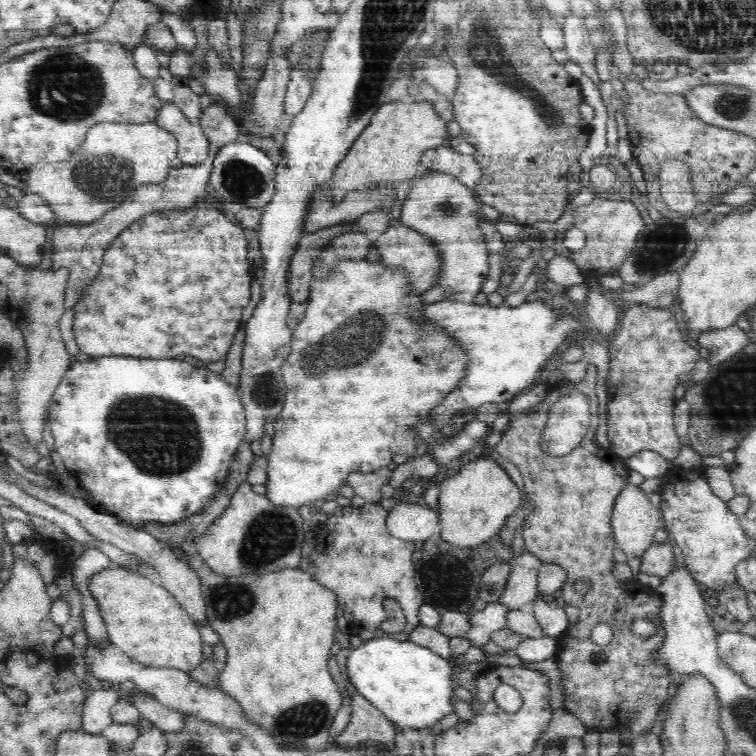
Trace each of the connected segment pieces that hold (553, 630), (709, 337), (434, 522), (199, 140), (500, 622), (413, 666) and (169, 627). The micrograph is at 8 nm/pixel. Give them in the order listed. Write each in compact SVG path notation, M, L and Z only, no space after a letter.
M551 598L534 599L532 614L542 627L544 635L558 637L570 626L564 604Z
M737 324L726 327L725 330L709 331L697 339L699 346L710 351L708 362L711 365L720 364L724 360L740 353L750 343L748 333L738 328Z
M400 502L389 510L385 522L388 532L408 542L429 540L440 528L437 511L418 503Z
M168 102L158 109L155 121L164 130L171 131L179 142L177 157L187 165L199 165L210 156L209 140L199 123L188 119L179 107Z
M499 601L487 604L483 610L476 611L469 616L471 628L465 637L478 648L488 644L493 632L507 626L508 611L510 611L509 608Z
M388 635L375 638L352 649L346 660L348 680L361 694L398 728L428 728L452 712L452 668L440 654Z
M116 565L95 574L88 587L104 619L109 642L128 654L134 662L189 672L205 658L198 626L160 582L152 582L142 574Z

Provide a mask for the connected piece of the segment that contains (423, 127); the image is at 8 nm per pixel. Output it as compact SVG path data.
M382 104L372 116L368 126L354 140L352 148L338 164L332 174L330 184L331 202L334 206L342 202L349 192L358 192L358 188L369 186L374 188L385 182L393 188L410 184L417 178L421 154L444 144L442 136L446 136L446 124L430 104Z

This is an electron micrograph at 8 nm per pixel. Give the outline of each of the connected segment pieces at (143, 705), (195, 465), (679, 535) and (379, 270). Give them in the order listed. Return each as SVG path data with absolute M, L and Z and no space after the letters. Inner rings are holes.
M138 693L131 700L141 716L153 722L154 727L160 730L178 732L184 726L186 717L180 711L164 706L148 694Z
M116 355L92 357L84 362L74 362L56 387L47 412L55 451L58 452L58 456L62 458L69 472L77 479L80 488L86 492L85 500L98 512L112 515L119 522L136 530L142 529L142 526L148 522L159 522L159 524L180 522L204 510L208 506L208 500L212 500L214 494L230 476L232 460L244 440L245 432L245 409L238 395L238 389L224 381L220 374L213 373L204 366L192 366L182 357L154 360L154 358L130 358L130 356Z
M694 469L684 472L668 470L662 478L659 509L664 528L670 540L679 549L684 562L690 567L696 582L714 593L736 583L736 565L749 557L750 541L739 523L739 517L731 513L727 501L714 496L705 478Z
M347 259L337 263L336 274L330 280L322 280L318 288L312 288L312 292L309 292L310 304L304 312L300 325L292 334L288 358L280 366L287 394L283 410L273 423L275 434L271 451L267 455L269 465L267 481L264 484L267 498L270 498L274 506L292 506L297 510L300 510L302 506L317 507L326 499L334 497L351 472L369 473L380 467L392 466L390 462L392 454L414 456L418 435L413 426L418 423L426 423L425 420L429 420L430 410L436 408L444 400L444 396L456 385L459 385L467 363L462 345L458 345L458 341L454 337L448 337L440 325L432 325L432 323L424 321L421 316L424 306L420 304L420 296L410 292L408 284L406 284L406 276L408 274L402 267L388 267L386 263L370 264L366 260Z

